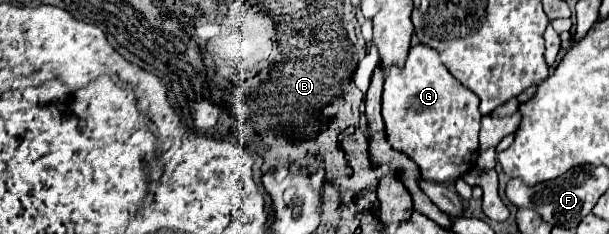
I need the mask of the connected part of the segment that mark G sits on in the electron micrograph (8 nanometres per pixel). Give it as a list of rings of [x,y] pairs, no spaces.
[[[416,45],[410,49],[404,67],[392,69],[392,73],[386,73],[384,79],[382,119],[386,125],[386,139],[392,149],[398,149],[418,165],[422,179],[434,183],[456,181],[472,169],[474,159],[478,157],[478,131],[482,119],[478,103],[480,99],[470,89],[460,85],[460,81],[456,81],[448,69],[444,69],[436,51],[426,49],[424,45]]]

